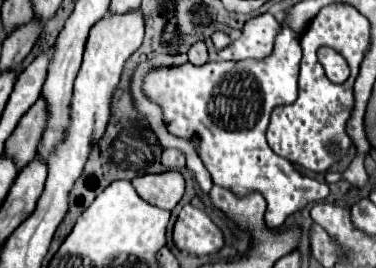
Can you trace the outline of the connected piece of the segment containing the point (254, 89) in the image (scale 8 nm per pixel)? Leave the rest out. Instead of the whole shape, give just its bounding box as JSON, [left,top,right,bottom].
[141,22,329,230]

